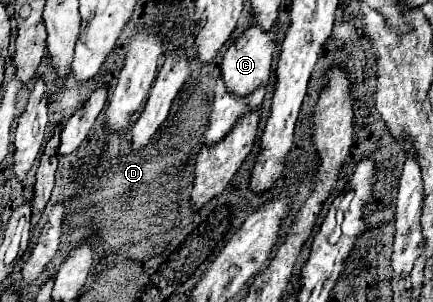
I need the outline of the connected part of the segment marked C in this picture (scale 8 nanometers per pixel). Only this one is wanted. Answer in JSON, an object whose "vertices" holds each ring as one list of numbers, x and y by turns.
{"vertices":[[250,27,238,39,234,39,234,43,226,49,220,65,226,89,238,97,244,97,252,93,258,85,266,83,270,77,270,67,276,47,278,47,278,27,270,29,270,33,262,33,262,29,258,27]]}

